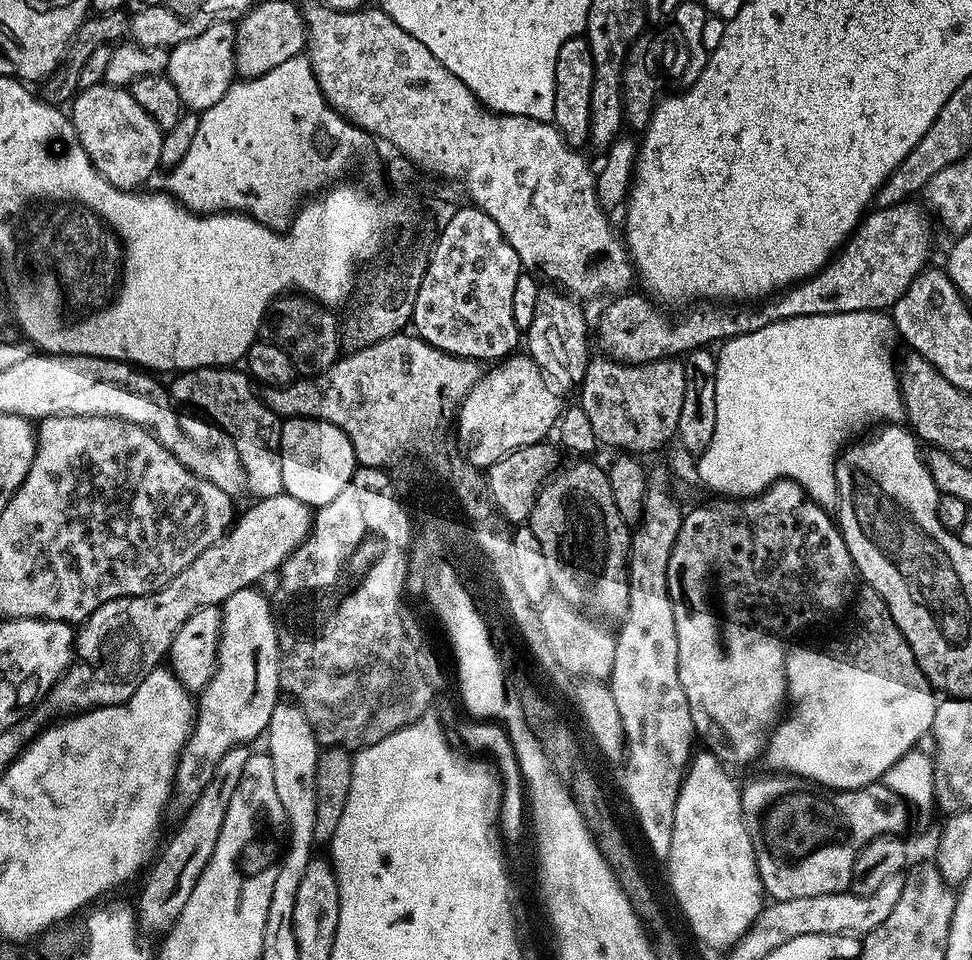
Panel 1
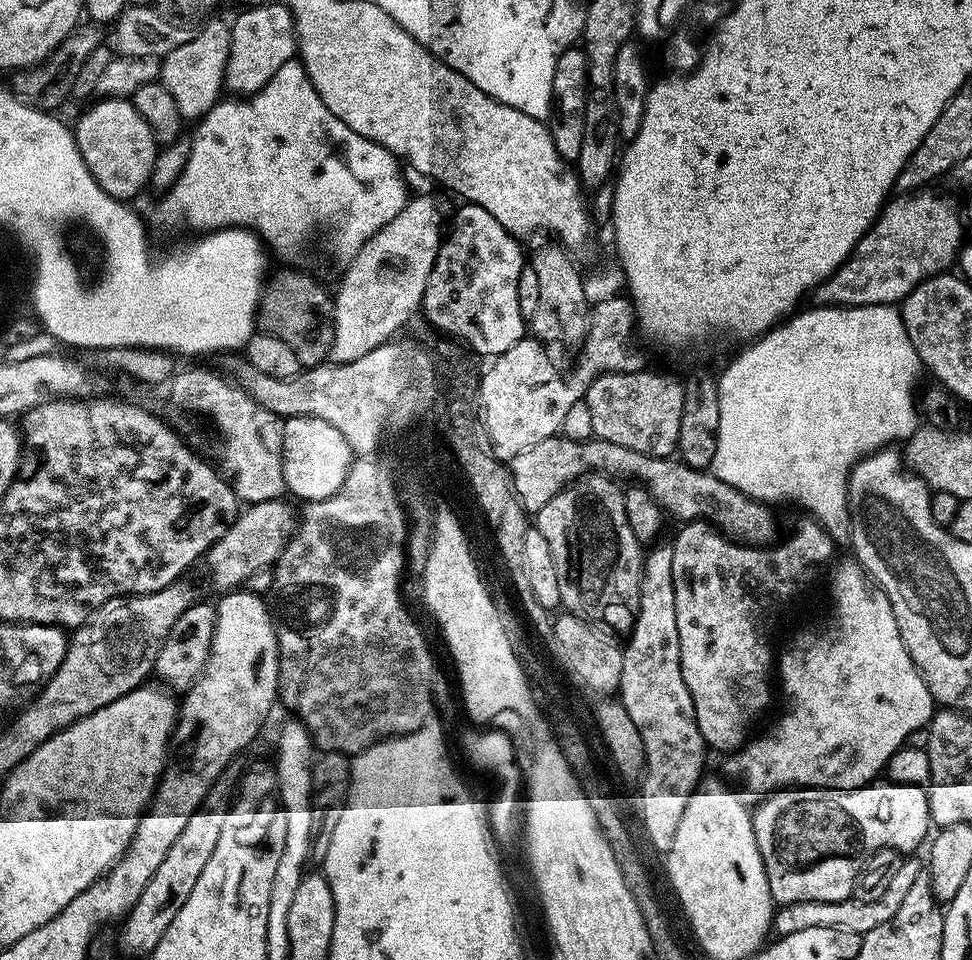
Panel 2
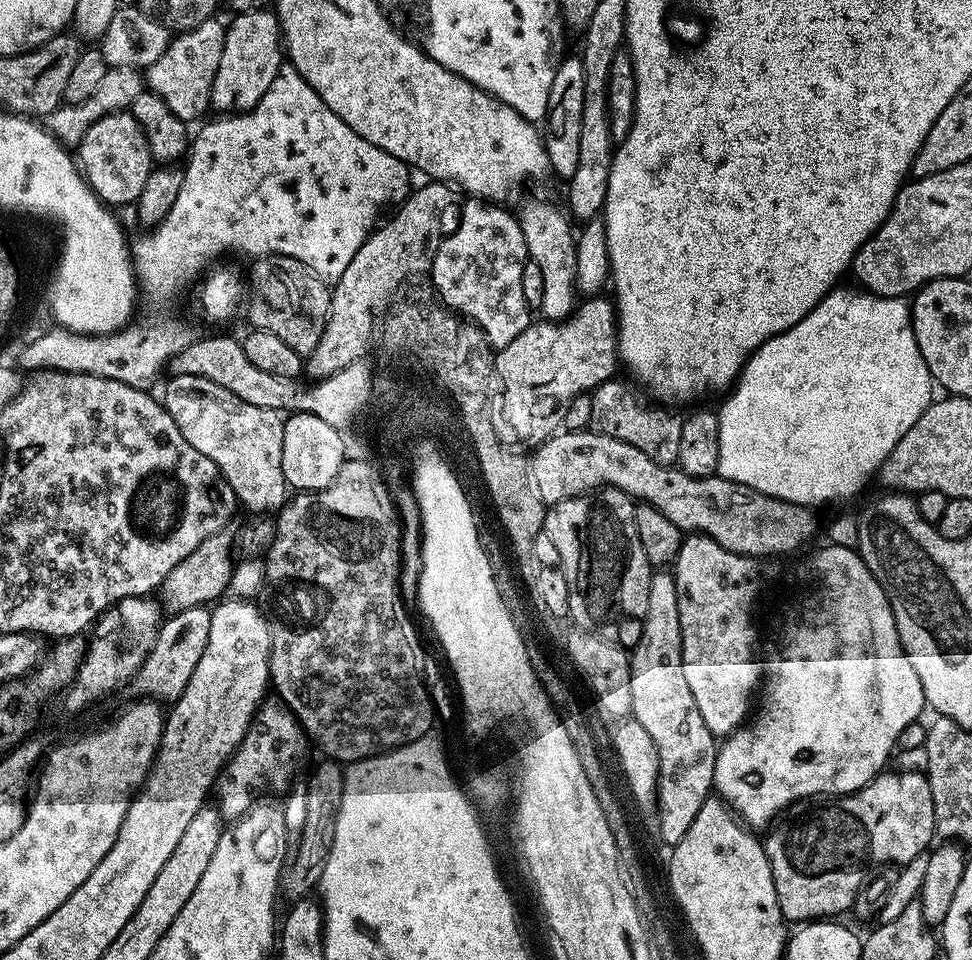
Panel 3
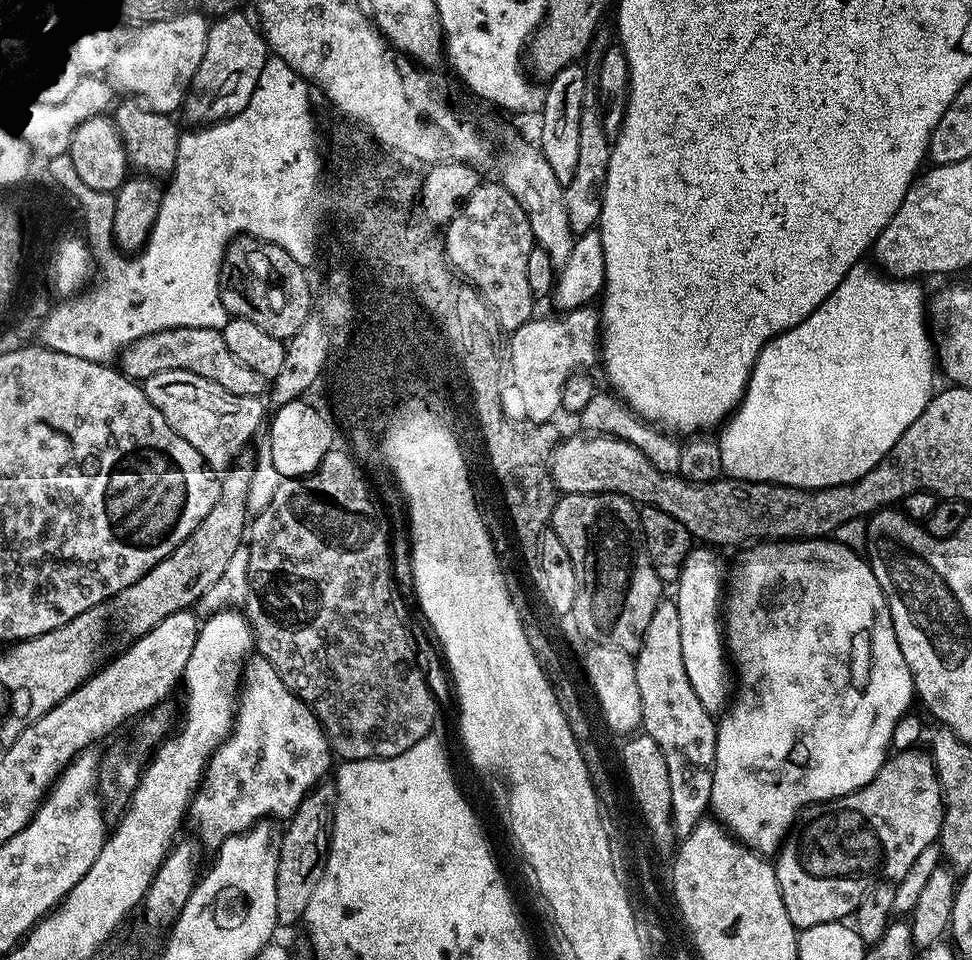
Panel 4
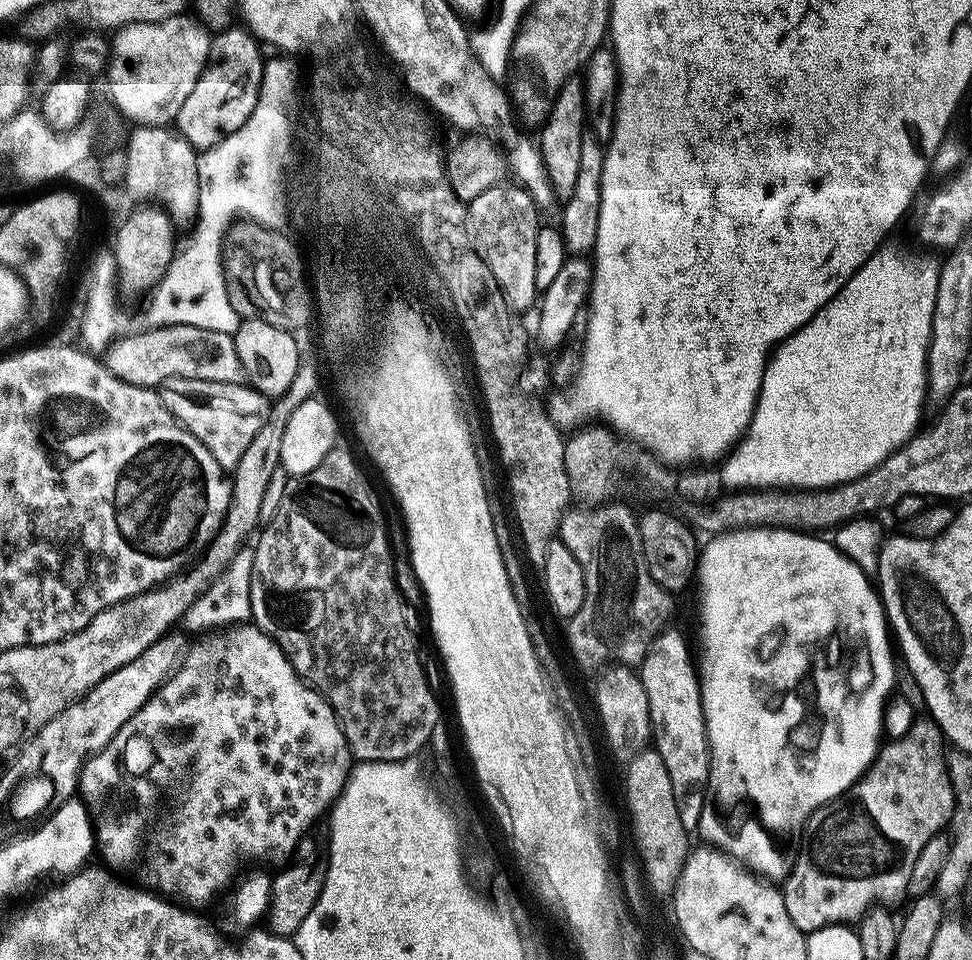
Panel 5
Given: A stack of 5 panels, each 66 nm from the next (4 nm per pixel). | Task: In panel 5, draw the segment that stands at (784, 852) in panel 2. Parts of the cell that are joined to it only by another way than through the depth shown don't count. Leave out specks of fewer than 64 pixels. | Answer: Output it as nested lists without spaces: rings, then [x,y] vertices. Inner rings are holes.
[[[923,719],[915,721],[907,736],[900,740],[889,739],[867,772],[852,787],[808,817],[799,837],[800,849],[796,852],[796,860],[794,856],[782,881],[790,922],[794,922],[800,932],[807,934],[831,924],[847,925],[859,921],[876,901],[888,902],[884,900],[903,897],[908,891],[910,870],[914,870],[914,862],[918,862],[922,846],[949,827],[956,803],[948,777],[946,748],[940,729],[931,719]]]

